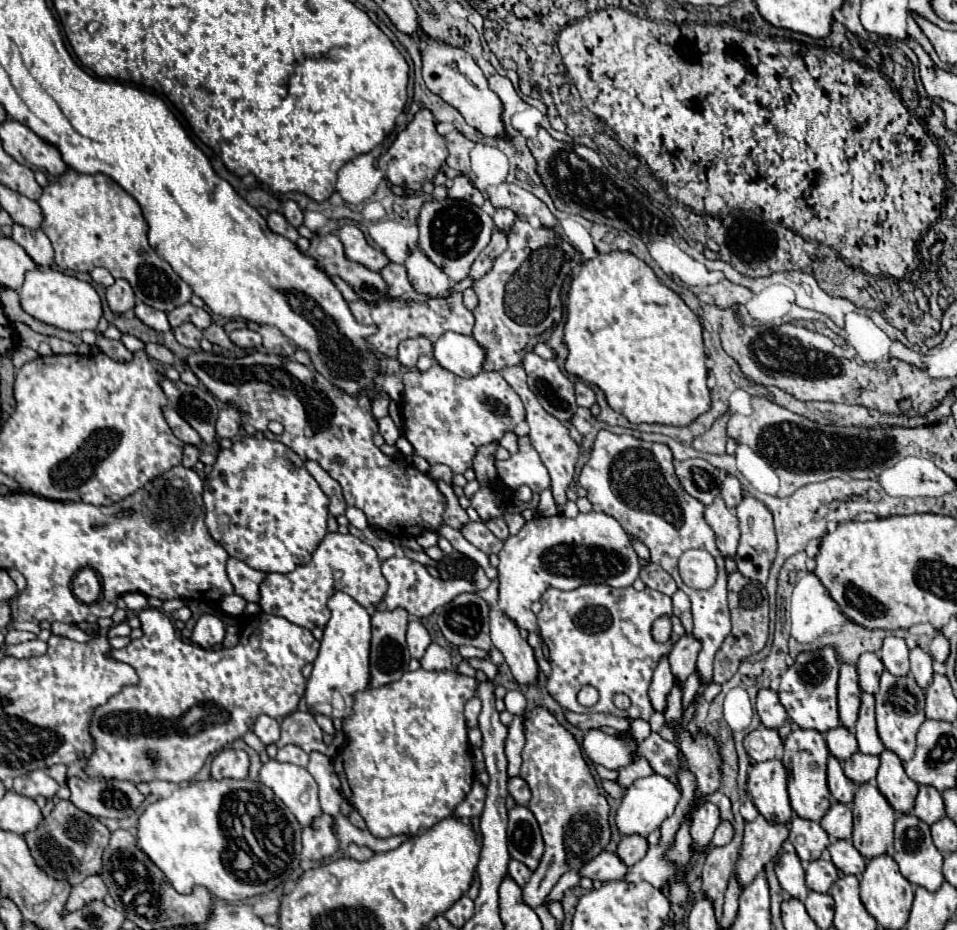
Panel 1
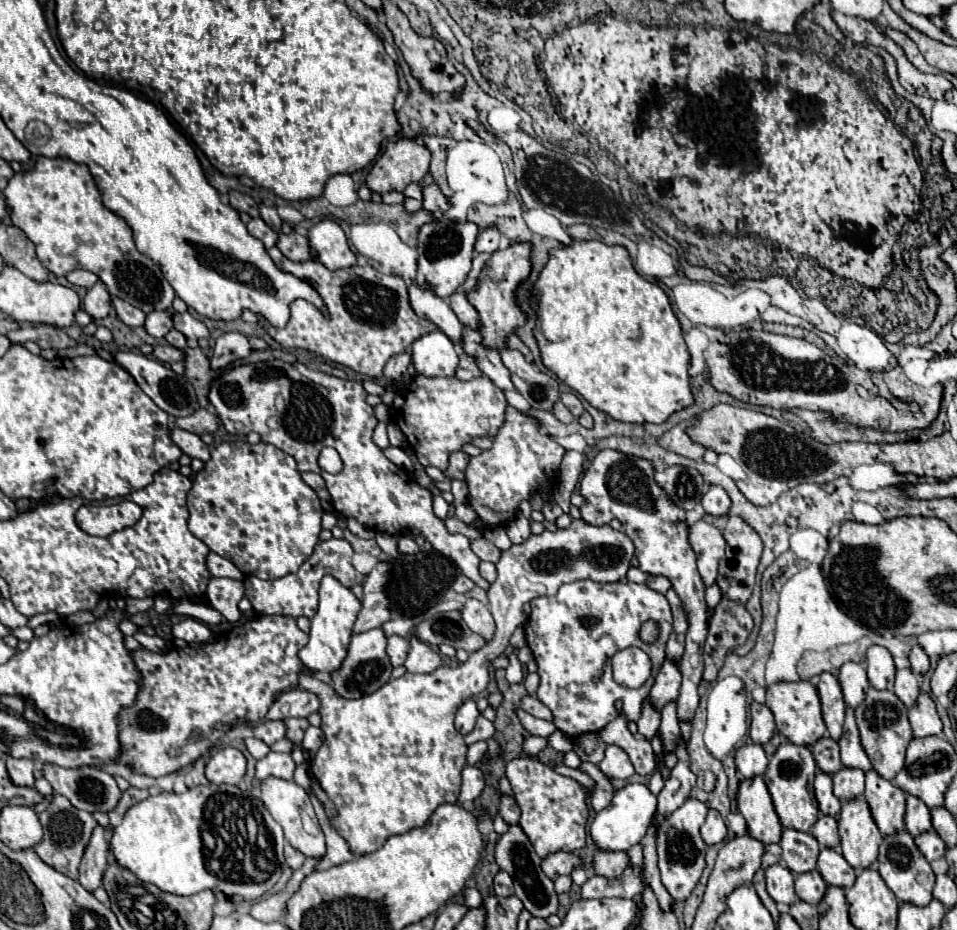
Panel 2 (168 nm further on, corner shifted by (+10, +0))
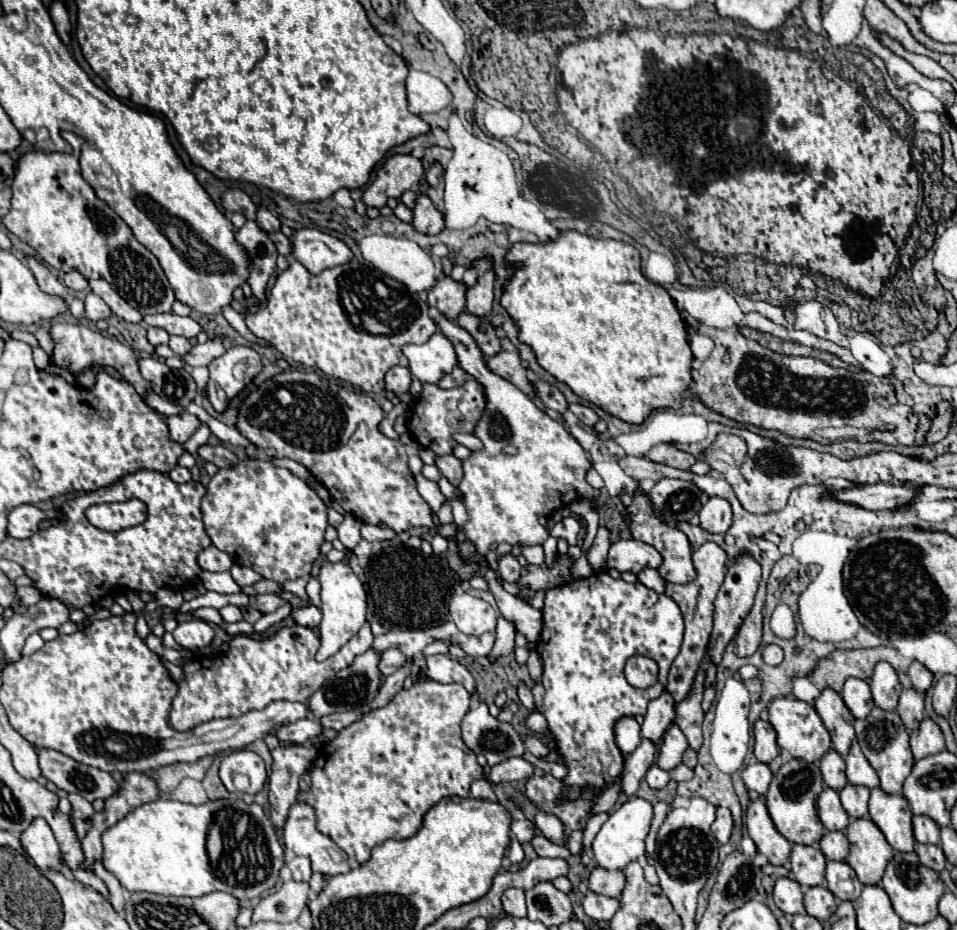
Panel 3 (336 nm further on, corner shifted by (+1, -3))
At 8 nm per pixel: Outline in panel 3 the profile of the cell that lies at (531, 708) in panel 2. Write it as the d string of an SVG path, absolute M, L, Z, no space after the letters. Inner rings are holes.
M519 683L517 685L517 693L519 693L519 699L521 699L521 703L529 709L529 711L533 711L535 709L535 703L533 703L533 695L531 695L531 689L525 685L525 683Z

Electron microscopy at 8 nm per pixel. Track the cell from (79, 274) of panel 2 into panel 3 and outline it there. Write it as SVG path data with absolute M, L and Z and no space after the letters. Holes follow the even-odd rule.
M69 271L69 273L65 273L63 281L65 281L65 285L67 285L69 289L73 289L73 291L83 291L83 289L87 289L85 277L83 277L79 271Z

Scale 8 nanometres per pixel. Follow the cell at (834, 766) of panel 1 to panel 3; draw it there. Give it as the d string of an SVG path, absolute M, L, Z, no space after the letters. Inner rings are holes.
M825 787L817 799L817 813L827 831L845 831L849 825L849 815L845 815L845 809L841 807L839 793L829 791L829 787Z

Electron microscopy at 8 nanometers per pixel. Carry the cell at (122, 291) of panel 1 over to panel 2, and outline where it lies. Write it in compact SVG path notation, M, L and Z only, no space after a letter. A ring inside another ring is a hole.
M96 282L86 298L84 298L84 310L92 316L92 318L106 318L112 310L112 298L110 298L110 292L106 290L106 286L102 282Z

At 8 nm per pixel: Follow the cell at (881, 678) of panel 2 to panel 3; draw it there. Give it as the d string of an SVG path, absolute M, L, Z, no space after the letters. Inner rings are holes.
M879 663L873 671L873 677L869 679L873 703L883 711L895 711L897 699L901 693L901 683L897 679L897 673L889 663Z

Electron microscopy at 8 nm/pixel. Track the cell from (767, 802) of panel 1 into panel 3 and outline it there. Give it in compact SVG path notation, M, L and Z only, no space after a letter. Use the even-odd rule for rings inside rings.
M763 799L751 801L747 809L747 831L757 845L757 851L763 853L771 865L785 865L791 853L791 843L773 827Z

